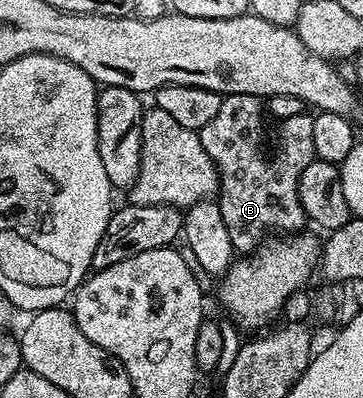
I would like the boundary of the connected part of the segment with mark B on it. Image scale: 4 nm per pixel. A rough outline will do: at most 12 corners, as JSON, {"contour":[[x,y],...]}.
{"contour":[[227,93],[197,130],[235,250],[308,225],[314,117],[262,150],[263,98]]}

